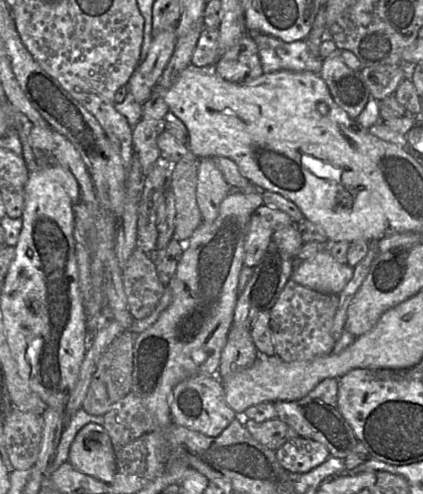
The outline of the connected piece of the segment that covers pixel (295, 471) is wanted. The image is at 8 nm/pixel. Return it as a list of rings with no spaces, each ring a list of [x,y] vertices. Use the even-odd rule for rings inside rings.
[[[299,436],[286,442],[275,453],[280,465],[291,475],[305,474],[330,457],[323,444]]]

